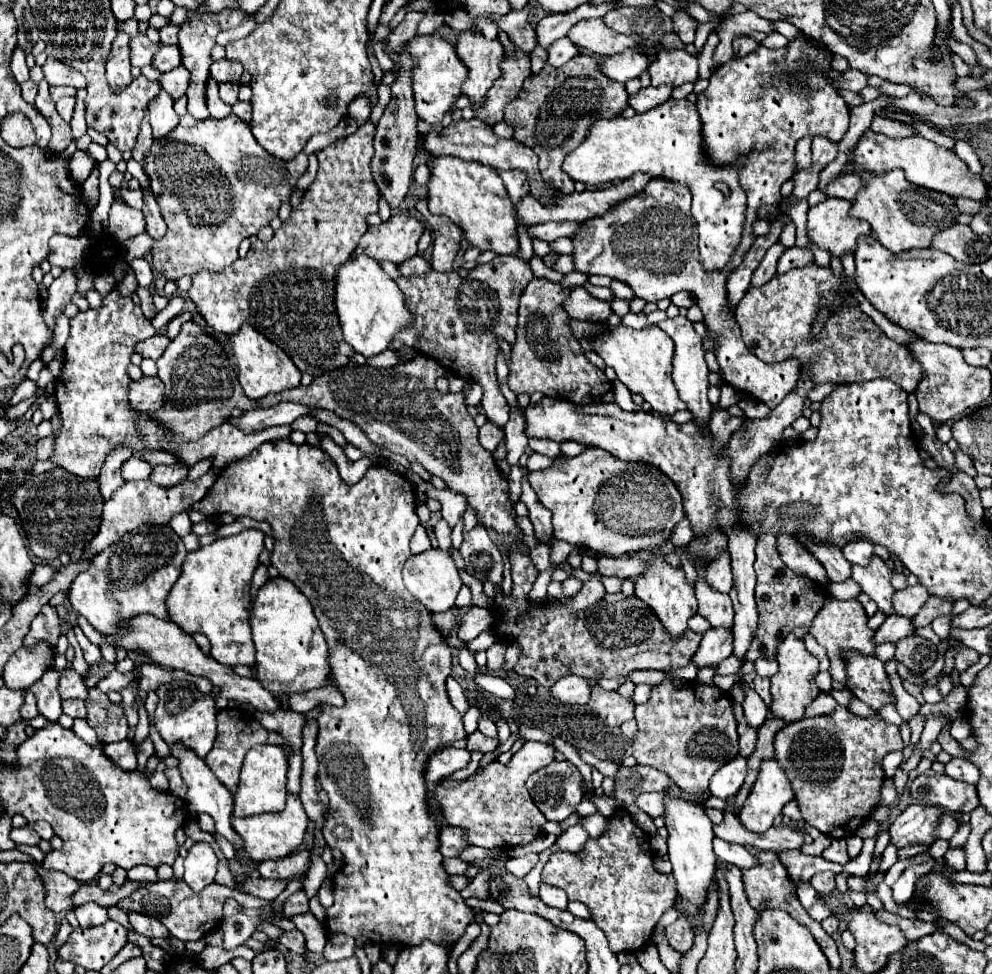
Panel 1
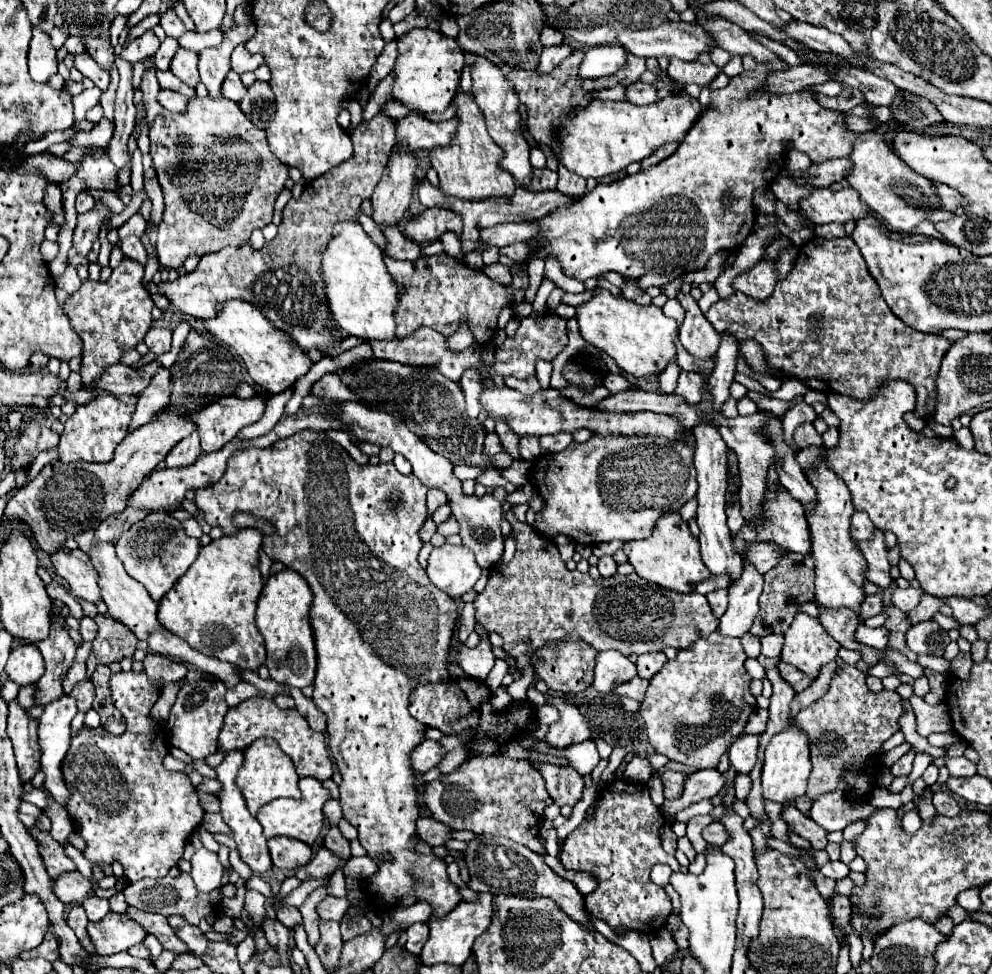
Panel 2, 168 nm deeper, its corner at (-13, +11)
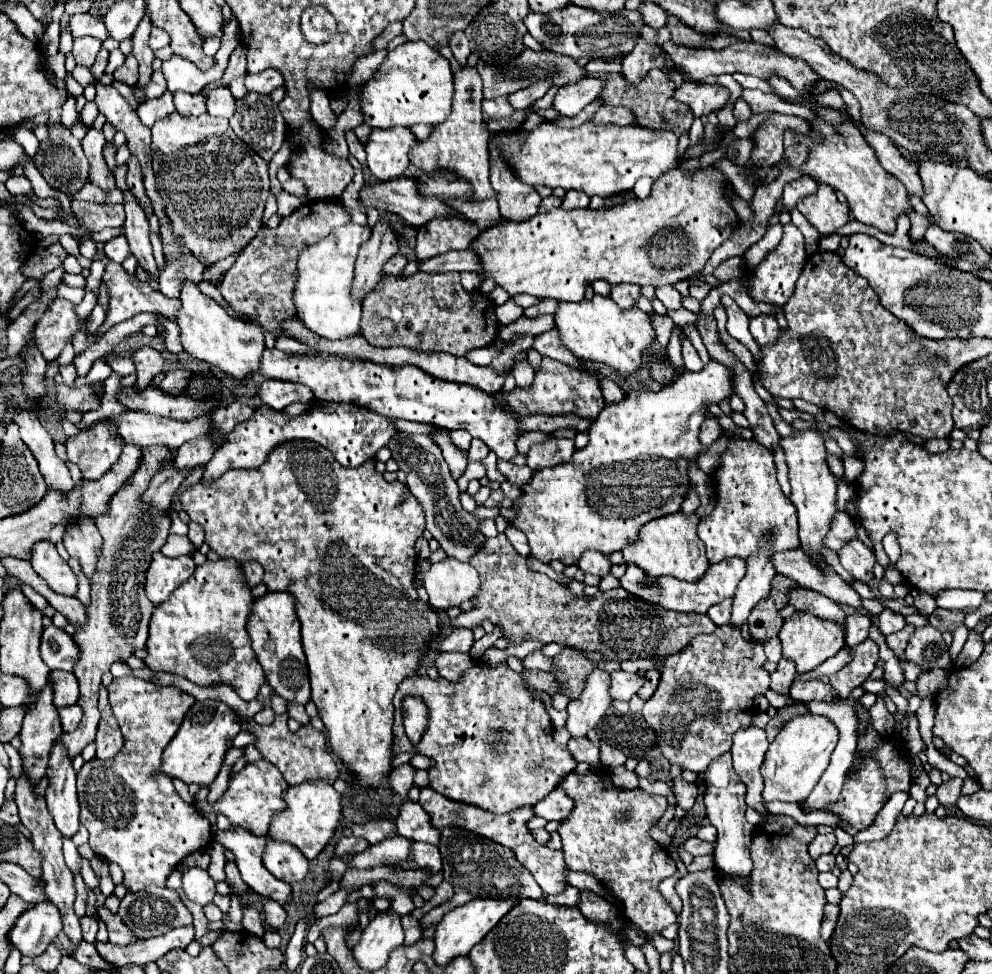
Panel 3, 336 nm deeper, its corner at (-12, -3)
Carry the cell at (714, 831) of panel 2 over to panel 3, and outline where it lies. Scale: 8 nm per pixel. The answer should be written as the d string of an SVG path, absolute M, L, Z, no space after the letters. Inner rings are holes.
M687 838L683 848L691 854L691 856L705 856L705 854L711 854L711 844L699 840L699 838Z

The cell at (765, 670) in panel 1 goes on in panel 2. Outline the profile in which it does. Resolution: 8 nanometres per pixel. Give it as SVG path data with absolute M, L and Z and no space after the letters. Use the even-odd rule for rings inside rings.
M768 634L768 636L762 638L762 656L766 656L766 658L776 658L776 656L780 656L782 646L784 646L784 638L782 638L782 636L778 636L778 634Z

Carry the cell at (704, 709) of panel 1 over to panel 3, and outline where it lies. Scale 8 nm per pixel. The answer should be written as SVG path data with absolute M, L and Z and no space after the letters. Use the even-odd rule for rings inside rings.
M731 624L717 626L713 634L699 634L687 644L687 648L667 656L663 660L659 688L643 706L643 716L659 736L659 748L663 756L671 764L679 764L683 770L703 772L711 760L729 752L733 734L739 728L751 726L755 696L769 690L769 672L763 668L765 662L767 656L763 652L763 642L755 638L743 638L741 630Z

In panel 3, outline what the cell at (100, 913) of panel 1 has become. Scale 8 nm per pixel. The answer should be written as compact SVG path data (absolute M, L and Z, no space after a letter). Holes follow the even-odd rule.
M89 916L81 918L81 928L83 928L83 940L87 942L95 942L95 934L97 934L97 922Z

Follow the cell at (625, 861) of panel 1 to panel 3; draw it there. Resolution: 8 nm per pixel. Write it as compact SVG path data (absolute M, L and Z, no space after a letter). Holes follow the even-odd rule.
M593 768L583 776L571 772L559 786L575 802L571 814L557 828L567 868L597 876L621 902L625 916L643 932L661 932L665 926L675 924L677 914L659 892L659 882L673 876L677 866L665 848L649 836L649 828L667 810L665 796L645 790L621 790L615 786L605 788L599 772ZM623 814L629 818L621 820Z

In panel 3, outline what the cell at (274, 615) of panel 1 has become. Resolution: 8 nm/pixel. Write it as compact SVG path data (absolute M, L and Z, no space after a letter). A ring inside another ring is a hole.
M267 592L265 596L257 598L253 602L253 610L247 620L247 632L257 662L261 664L267 684L275 690L275 694L287 702L307 704L311 700L309 670L301 648L301 624L295 614L295 598L291 598L287 592Z

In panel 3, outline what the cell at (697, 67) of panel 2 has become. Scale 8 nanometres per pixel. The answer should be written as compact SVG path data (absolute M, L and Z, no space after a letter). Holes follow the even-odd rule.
M683 82L681 88L675 92L675 100L687 104L691 112L701 118L709 116L711 112L719 112L729 102L729 90L719 84L695 84Z

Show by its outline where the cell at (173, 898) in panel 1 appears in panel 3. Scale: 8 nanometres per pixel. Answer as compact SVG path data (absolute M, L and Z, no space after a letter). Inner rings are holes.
M147 888L143 892L135 892L135 894L127 894L123 900L121 900L121 906L119 906L119 912L117 912L123 920L123 924L127 928L133 930L133 934L141 940L147 940L147 938L153 938L153 936L159 936L159 934L165 934L177 926L187 926L193 922L193 916L191 912L185 908L183 900L179 898L179 894L175 890L169 890L169 888Z

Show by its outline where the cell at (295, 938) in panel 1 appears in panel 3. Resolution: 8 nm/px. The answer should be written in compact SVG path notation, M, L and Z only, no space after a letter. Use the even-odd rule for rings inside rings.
M263 900L263 914L267 924L271 924L273 928L281 928L281 924L285 922L285 910L279 908L279 904L275 904L273 900Z

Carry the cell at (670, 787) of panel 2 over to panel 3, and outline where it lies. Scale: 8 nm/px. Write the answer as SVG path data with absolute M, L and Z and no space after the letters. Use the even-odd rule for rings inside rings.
M677 776L673 780L673 792L675 792L675 798L677 798L677 806L681 806L683 810L691 810L697 796L699 796L699 788L695 782L687 782L683 780L681 776Z

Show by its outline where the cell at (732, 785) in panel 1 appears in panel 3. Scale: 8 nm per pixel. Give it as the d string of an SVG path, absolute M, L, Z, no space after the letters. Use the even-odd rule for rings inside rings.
M757 726L739 728L733 736L733 746L731 746L733 768L735 768L737 776L743 780L743 784L747 786L747 806L757 812L765 810L765 806L763 806L765 800L761 796L763 776L761 776L759 768L765 758L767 746L769 746L769 742L767 742L765 730L757 728Z

